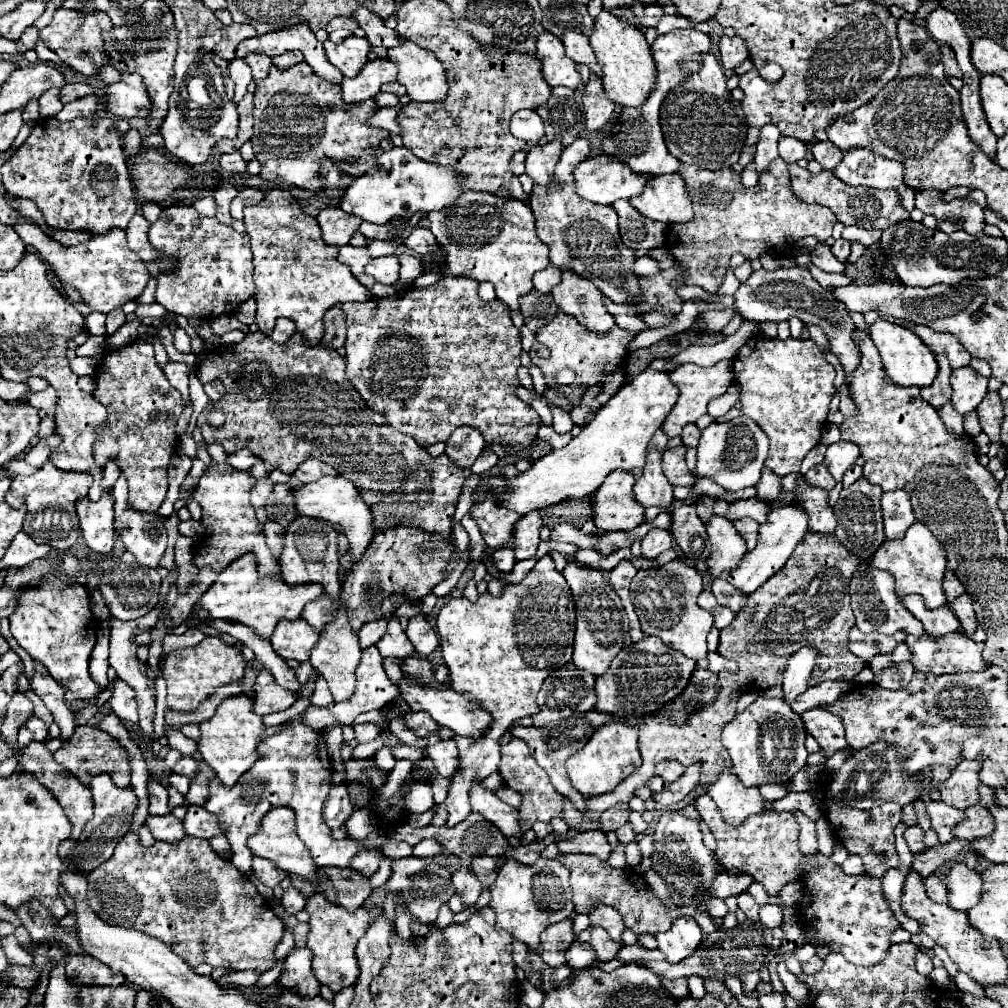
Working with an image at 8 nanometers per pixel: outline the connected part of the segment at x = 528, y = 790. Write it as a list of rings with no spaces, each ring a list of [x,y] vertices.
[[[513,739],[507,745],[501,747],[501,763],[499,763],[499,775],[503,777],[505,785],[513,791],[521,793],[523,801],[519,805],[519,827],[521,833],[527,833],[535,821],[551,821],[555,817],[563,819],[563,799],[551,785],[547,773],[535,763],[535,759],[529,753],[529,747],[521,739]]]

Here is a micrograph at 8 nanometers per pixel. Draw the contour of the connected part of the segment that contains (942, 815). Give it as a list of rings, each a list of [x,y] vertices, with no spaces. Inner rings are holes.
[[[927,801],[925,803],[925,811],[927,811],[927,817],[931,819],[931,829],[939,837],[939,843],[947,843],[947,841],[953,839],[951,829],[965,815],[963,811],[951,807],[951,805],[943,803],[943,801]]]

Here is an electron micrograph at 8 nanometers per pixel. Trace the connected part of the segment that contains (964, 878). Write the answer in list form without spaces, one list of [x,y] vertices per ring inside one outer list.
[[[955,863],[947,869],[947,891],[949,891],[949,905],[967,911],[983,893],[983,881],[981,875],[969,869],[965,863]]]

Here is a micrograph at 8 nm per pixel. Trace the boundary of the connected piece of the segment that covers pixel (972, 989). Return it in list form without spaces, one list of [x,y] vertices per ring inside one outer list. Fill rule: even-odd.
[[[957,973],[957,977],[955,977],[955,985],[963,991],[963,993],[971,993],[971,995],[975,995],[975,997],[985,997],[985,991],[983,991],[983,987],[977,983],[977,981],[973,981],[971,977],[967,977],[965,973]]]

